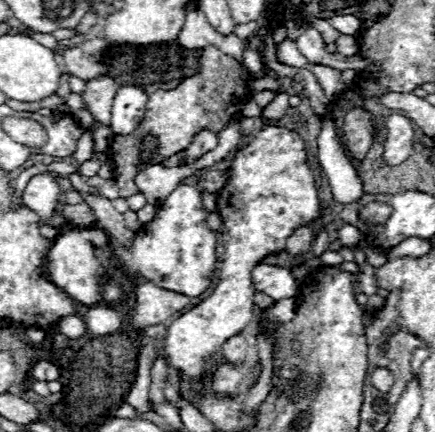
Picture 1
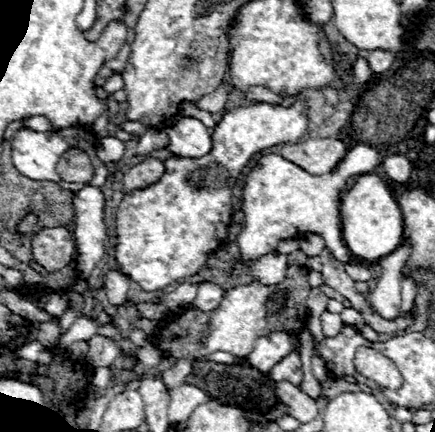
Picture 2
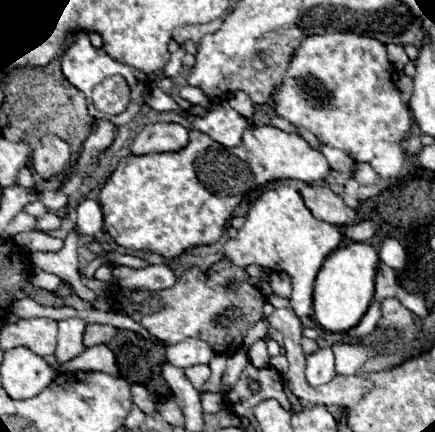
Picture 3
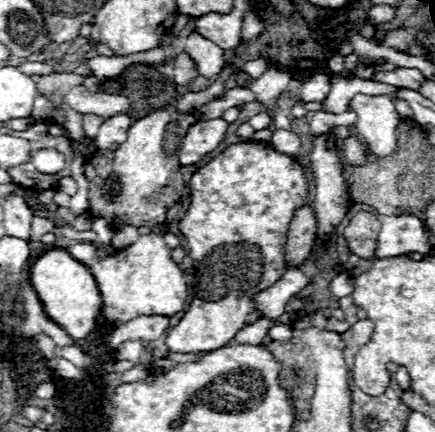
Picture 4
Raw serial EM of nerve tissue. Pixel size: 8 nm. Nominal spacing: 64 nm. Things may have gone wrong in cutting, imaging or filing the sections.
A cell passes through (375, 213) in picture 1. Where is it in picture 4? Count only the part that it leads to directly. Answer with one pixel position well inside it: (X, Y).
(360, 234)

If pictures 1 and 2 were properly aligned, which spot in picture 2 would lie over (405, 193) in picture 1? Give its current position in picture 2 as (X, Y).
(40, 176)

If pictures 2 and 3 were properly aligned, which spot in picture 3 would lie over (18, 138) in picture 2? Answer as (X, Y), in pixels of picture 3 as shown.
(77, 44)

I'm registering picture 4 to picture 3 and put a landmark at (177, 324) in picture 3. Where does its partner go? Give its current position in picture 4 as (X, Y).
(143, 139)

